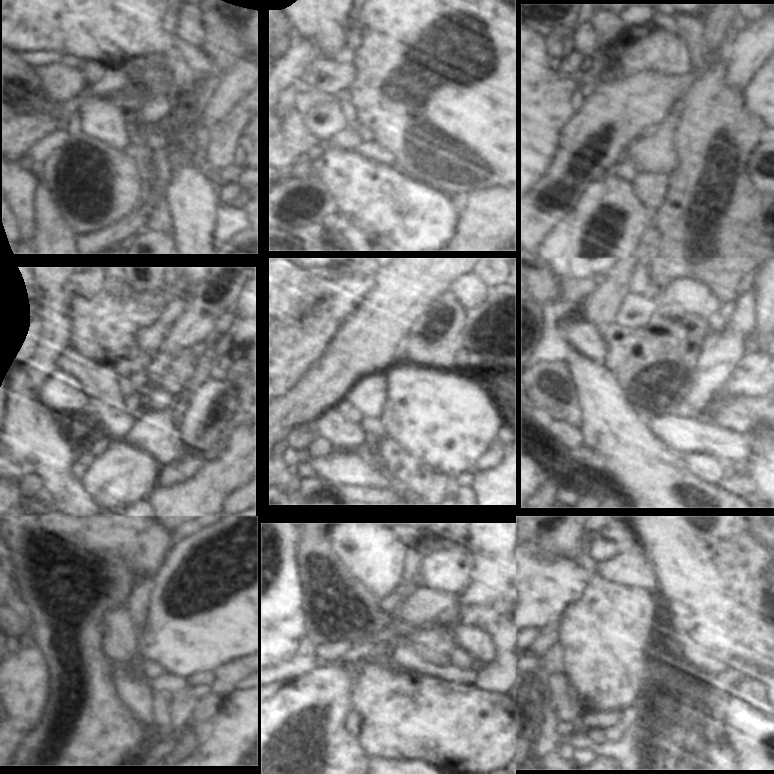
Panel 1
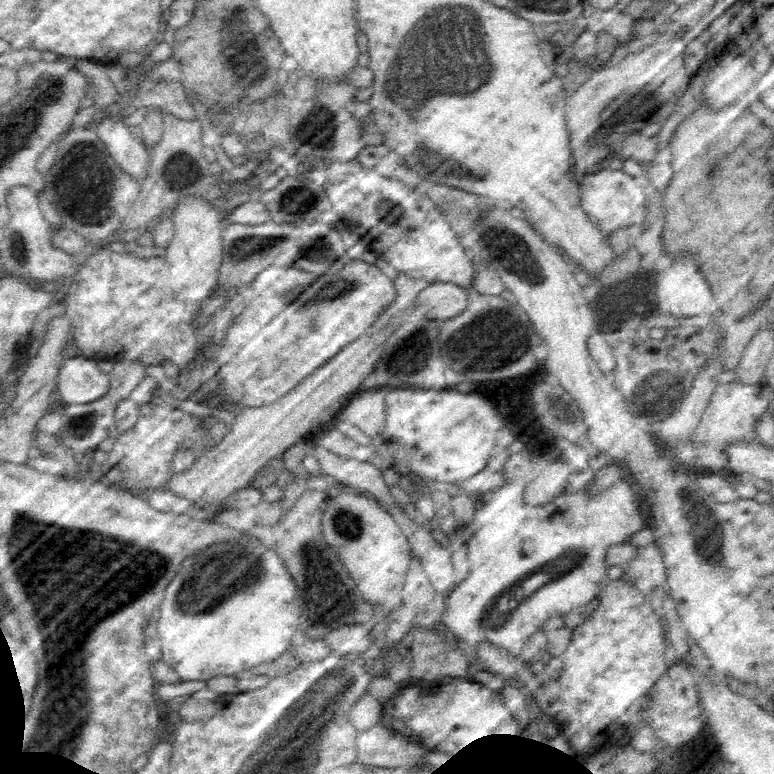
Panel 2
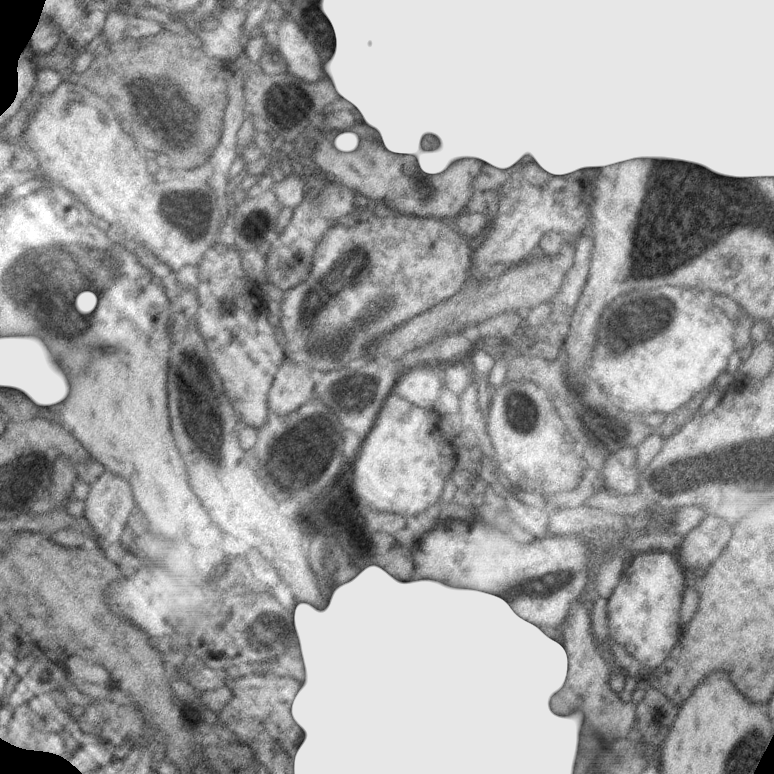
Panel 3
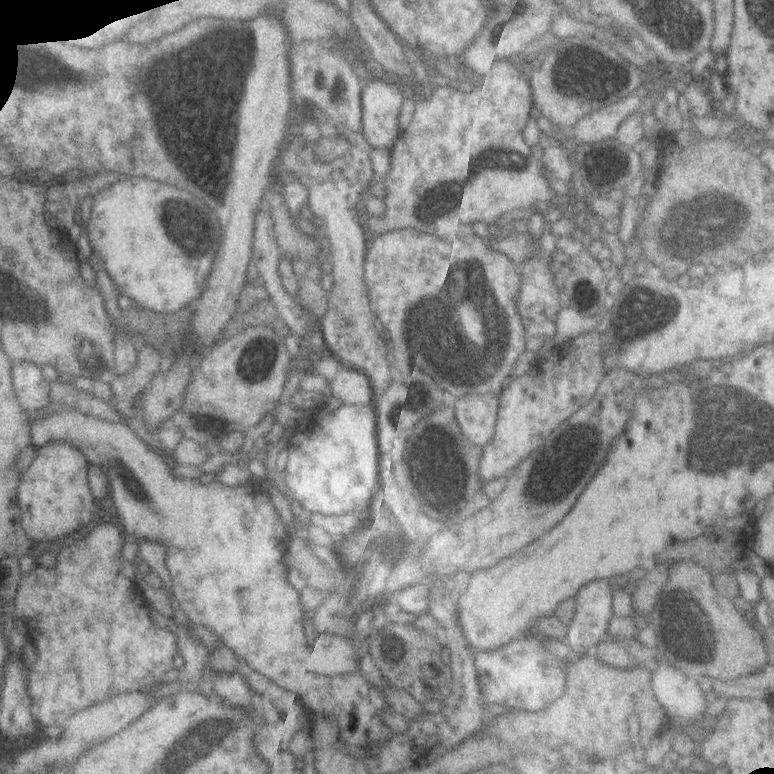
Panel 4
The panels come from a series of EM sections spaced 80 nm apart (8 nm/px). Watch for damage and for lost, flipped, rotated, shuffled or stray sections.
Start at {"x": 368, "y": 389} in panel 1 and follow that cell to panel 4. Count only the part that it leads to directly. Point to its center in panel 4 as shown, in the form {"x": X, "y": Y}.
{"x": 349, "y": 387}

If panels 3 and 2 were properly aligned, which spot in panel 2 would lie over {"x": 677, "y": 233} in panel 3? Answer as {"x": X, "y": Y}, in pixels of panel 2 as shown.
{"x": 117, "y": 575}

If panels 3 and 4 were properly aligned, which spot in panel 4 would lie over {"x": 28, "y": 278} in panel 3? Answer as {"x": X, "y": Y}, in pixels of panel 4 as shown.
{"x": 760, "y": 436}

